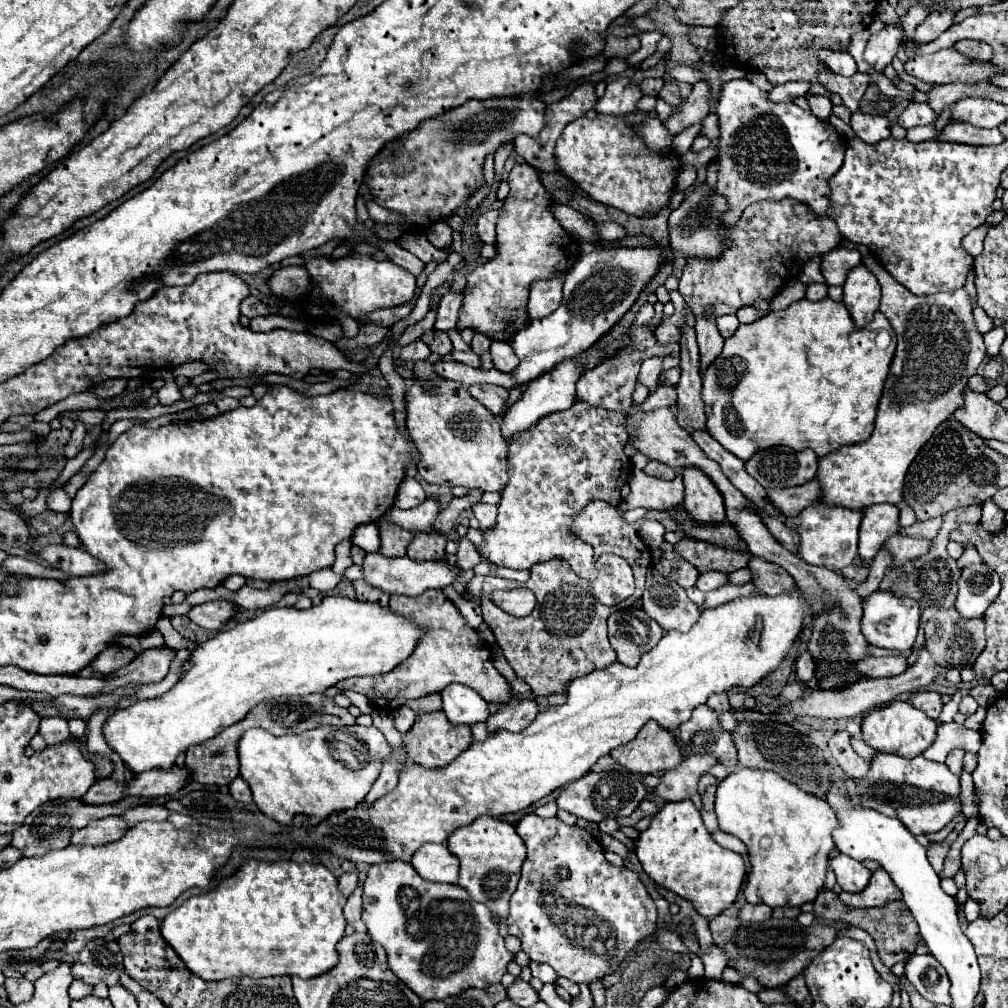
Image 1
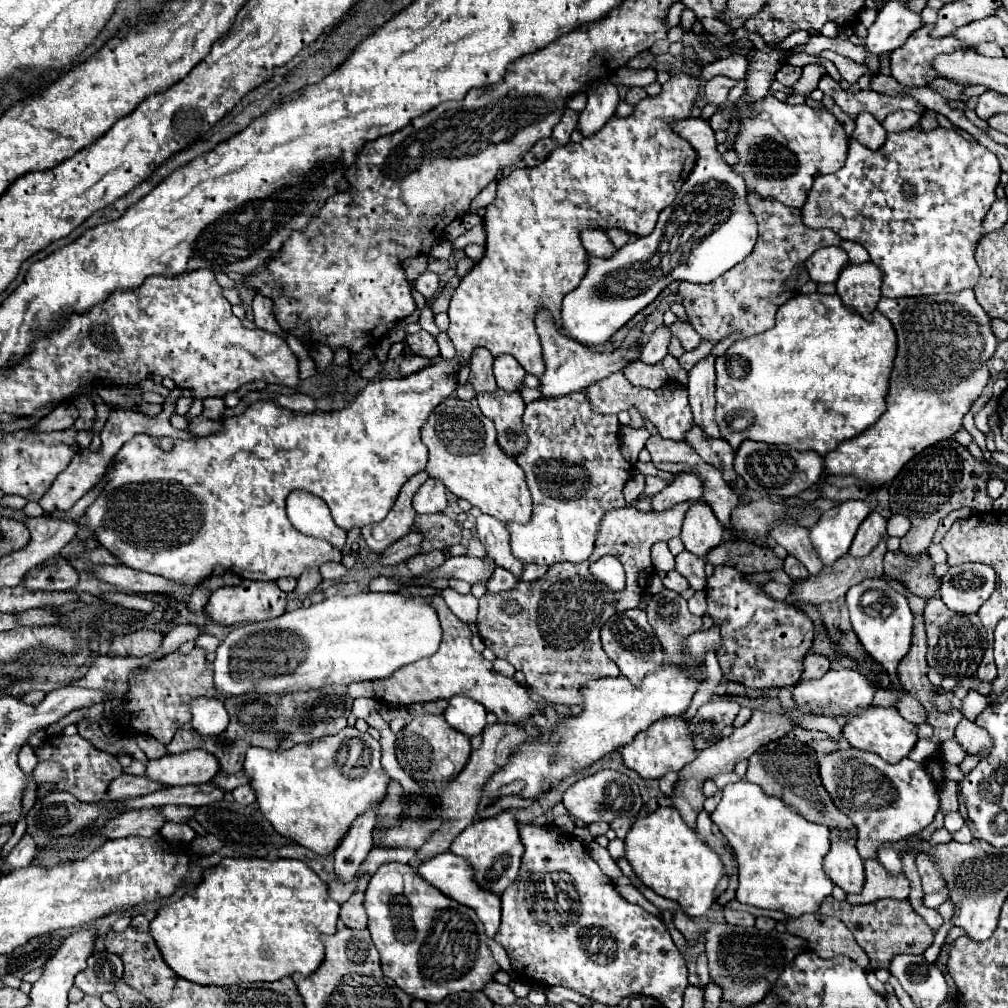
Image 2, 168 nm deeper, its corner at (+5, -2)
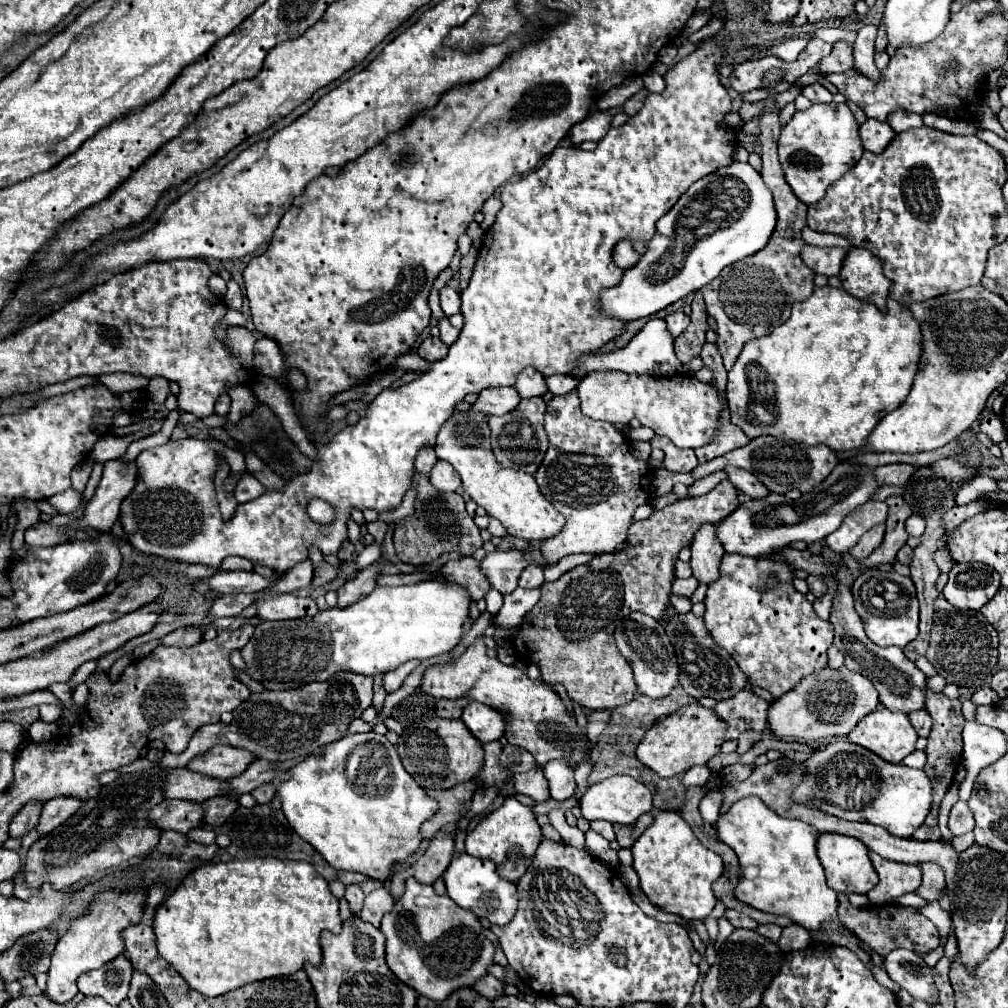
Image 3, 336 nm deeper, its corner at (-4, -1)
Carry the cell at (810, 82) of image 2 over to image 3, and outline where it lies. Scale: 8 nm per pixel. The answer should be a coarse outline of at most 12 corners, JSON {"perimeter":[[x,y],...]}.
{"perimeter":[[837,41],[819,61],[821,73],[853,67],[853,43]]}

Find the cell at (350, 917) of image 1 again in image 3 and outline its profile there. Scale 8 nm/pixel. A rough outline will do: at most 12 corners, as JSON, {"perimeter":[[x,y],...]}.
{"perimeter":[[385,887],[365,897],[361,919],[379,927],[393,907]]}

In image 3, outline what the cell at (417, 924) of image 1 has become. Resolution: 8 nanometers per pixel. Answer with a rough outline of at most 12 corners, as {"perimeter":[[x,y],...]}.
{"perimeter":[[407,879],[381,921],[389,969],[447,999],[493,963],[477,917]]}

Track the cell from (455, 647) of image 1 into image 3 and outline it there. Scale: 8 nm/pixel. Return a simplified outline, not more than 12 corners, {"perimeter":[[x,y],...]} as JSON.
{"perimeter":[[481,637],[427,667],[421,691],[511,717],[539,767],[589,759],[587,731],[547,683],[487,657]]}

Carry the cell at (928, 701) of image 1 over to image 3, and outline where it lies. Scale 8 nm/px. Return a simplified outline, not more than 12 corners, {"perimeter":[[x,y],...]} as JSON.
{"perimeter":[[927,711],[911,713],[909,721],[919,737],[931,731],[931,717]]}

